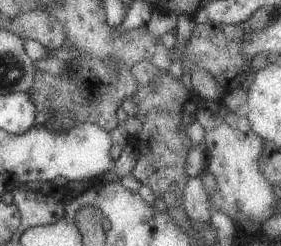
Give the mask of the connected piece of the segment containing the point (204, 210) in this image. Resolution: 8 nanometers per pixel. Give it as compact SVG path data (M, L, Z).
M201 174L198 177L189 177L188 182L184 185L184 196L182 206L190 222L198 224L210 224L210 203L209 194L206 194Z

